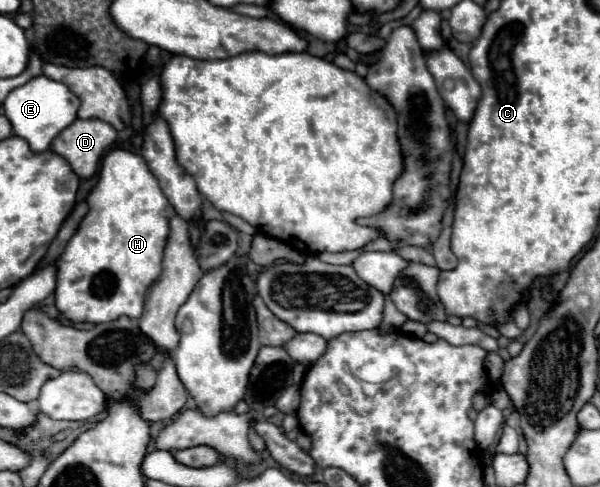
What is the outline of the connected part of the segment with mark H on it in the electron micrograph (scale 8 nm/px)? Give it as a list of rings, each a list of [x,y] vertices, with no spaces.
[[[114,149],[102,161],[98,185],[90,191],[90,213],[58,257],[56,307],[70,323],[106,323],[122,315],[138,319],[148,287],[162,271],[168,221],[176,215],[144,157]]]

